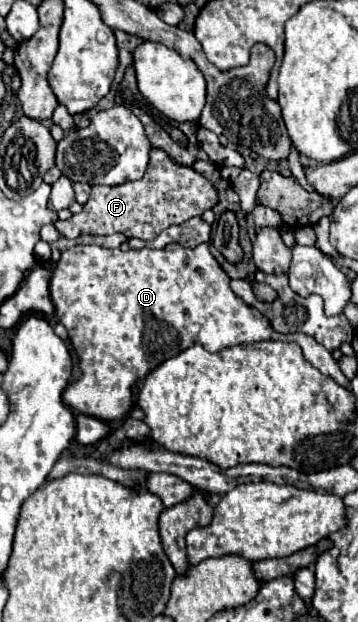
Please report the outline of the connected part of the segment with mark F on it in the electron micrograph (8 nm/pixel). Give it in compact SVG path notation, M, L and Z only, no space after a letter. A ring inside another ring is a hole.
M151 149L149 167L143 179L121 183L115 187L97 185L91 191L87 207L79 215L67 221L57 221L57 231L67 239L77 239L79 235L113 235L123 233L127 239L153 239L163 229L171 225L181 225L191 217L203 215L205 209L217 205L217 189L203 175L193 171L193 167L183 167L169 159L161 149Z

